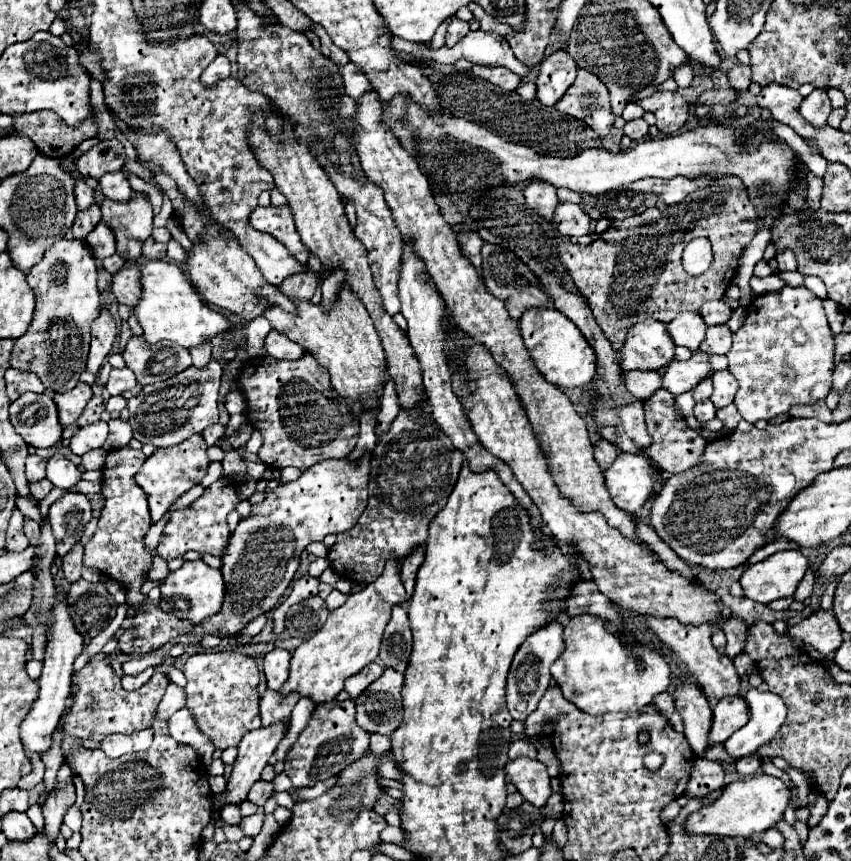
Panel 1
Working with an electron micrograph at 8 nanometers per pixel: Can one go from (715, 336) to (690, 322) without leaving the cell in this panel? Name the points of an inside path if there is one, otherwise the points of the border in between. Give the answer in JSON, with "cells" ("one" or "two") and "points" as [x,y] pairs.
{"cells":"two","points":[[698,351],[700,345],[702,344],[702,341],[705,339],[705,332],[707,326]]}

